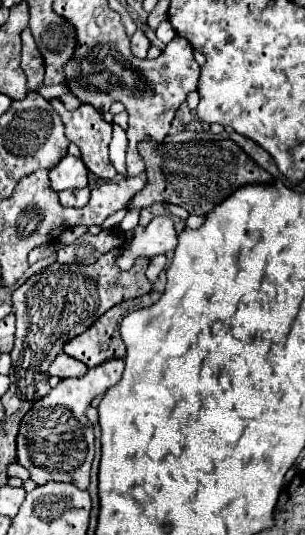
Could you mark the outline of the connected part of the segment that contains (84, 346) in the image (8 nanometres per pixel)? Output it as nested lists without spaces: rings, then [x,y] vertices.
[[[152,290],[140,298],[126,300],[110,308],[84,334],[80,334],[76,340],[70,340],[64,346],[64,352],[84,362],[90,368],[94,368],[96,364],[104,364],[110,358],[124,358],[124,342],[120,338],[122,318],[134,310],[152,306],[158,298],[160,298],[160,292]]]

